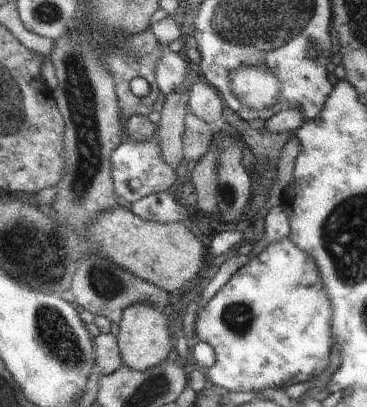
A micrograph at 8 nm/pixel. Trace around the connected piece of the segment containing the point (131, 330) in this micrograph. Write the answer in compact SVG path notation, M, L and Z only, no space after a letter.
M138 303L123 310L119 322L117 345L123 364L143 371L174 355L170 311L160 310L152 303Z

